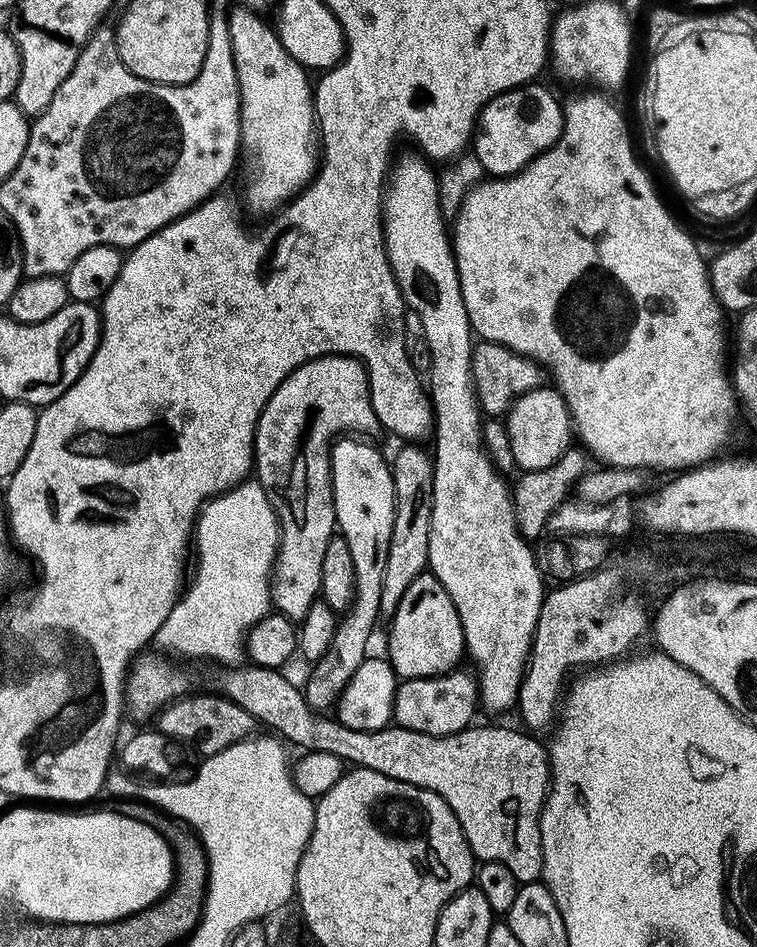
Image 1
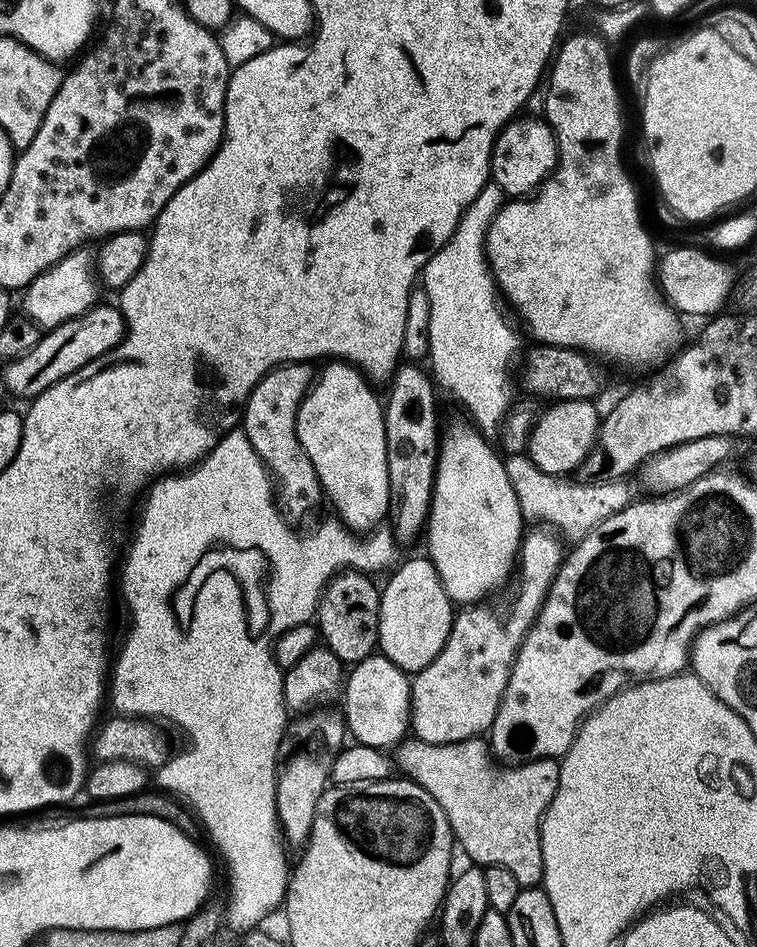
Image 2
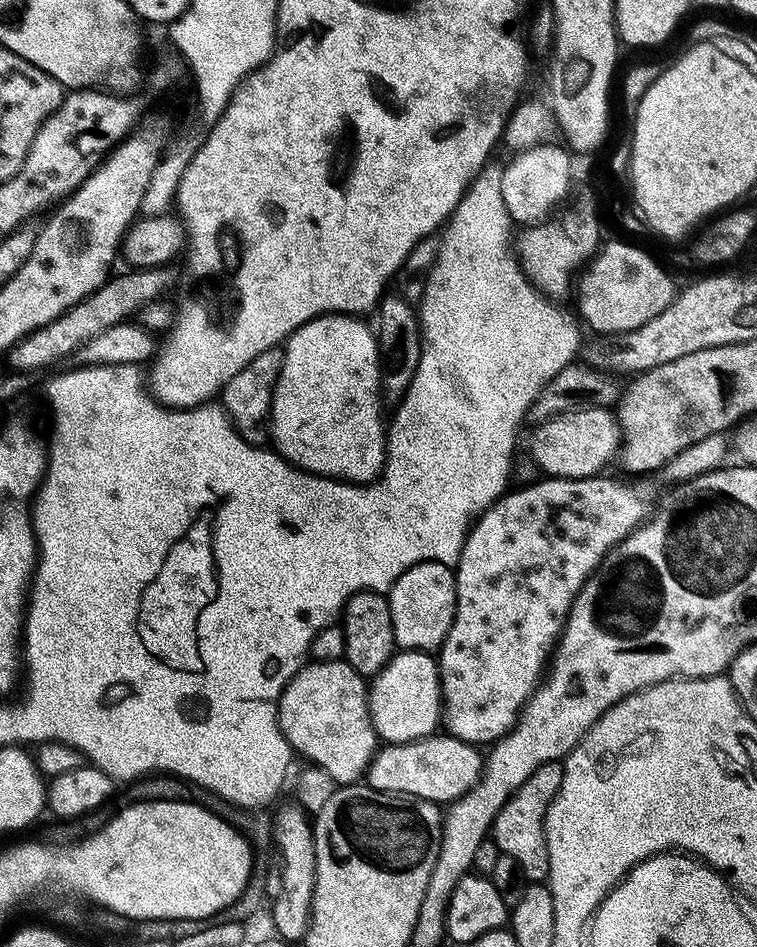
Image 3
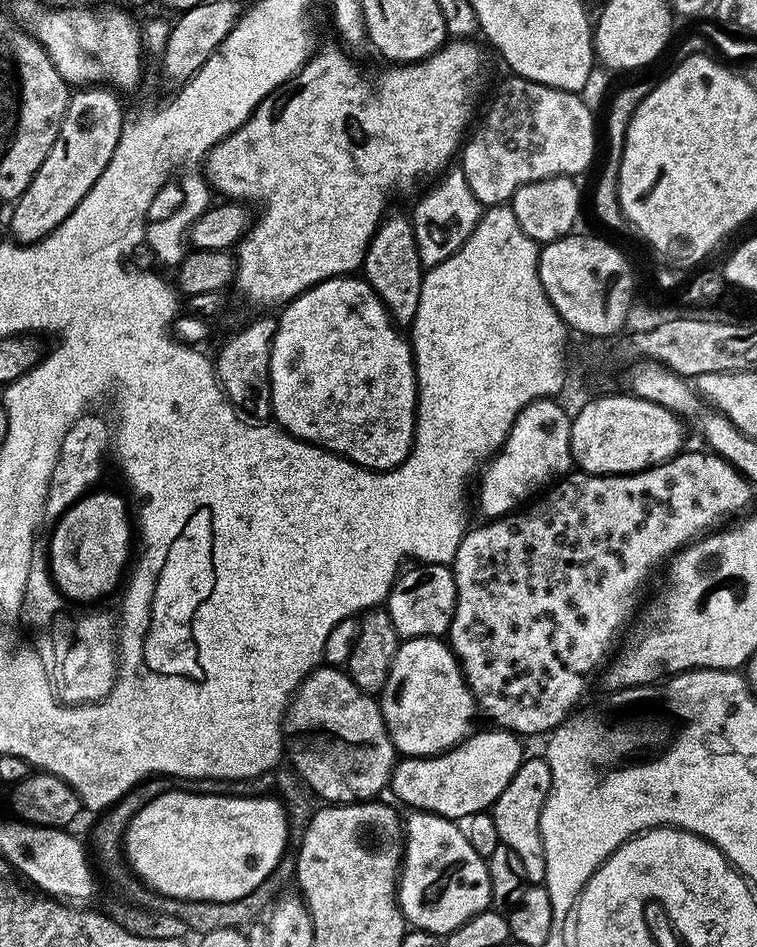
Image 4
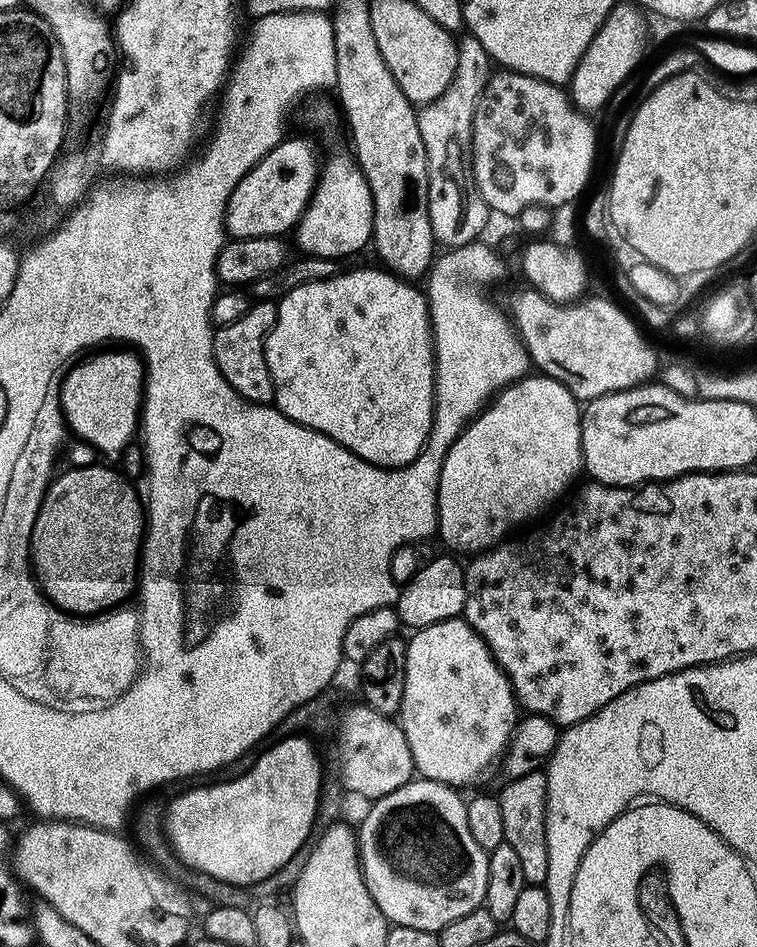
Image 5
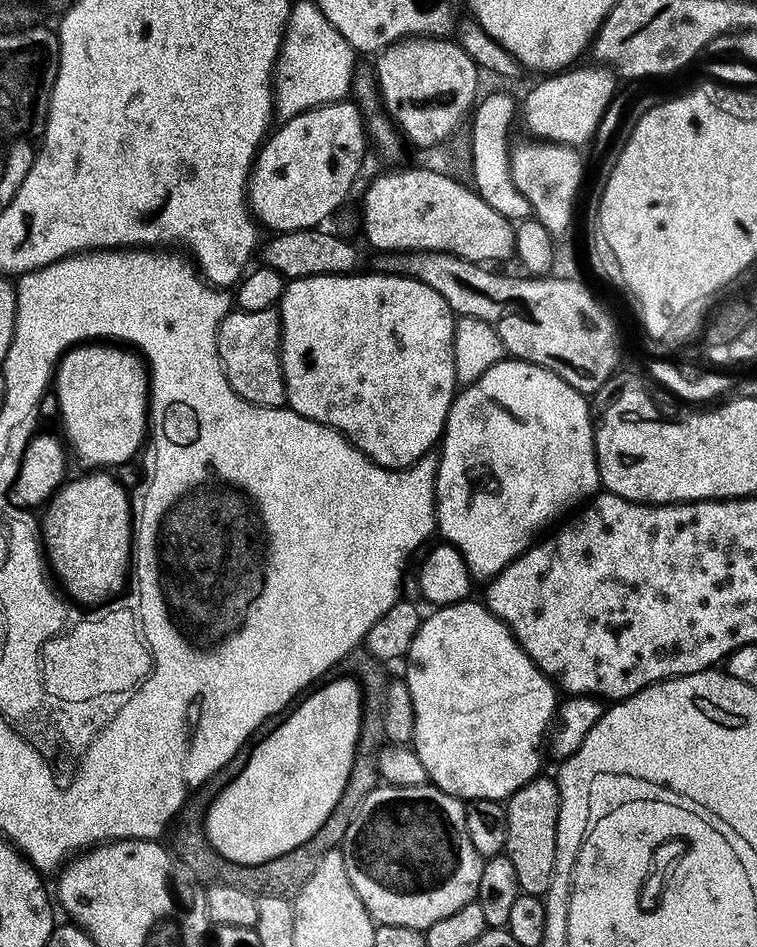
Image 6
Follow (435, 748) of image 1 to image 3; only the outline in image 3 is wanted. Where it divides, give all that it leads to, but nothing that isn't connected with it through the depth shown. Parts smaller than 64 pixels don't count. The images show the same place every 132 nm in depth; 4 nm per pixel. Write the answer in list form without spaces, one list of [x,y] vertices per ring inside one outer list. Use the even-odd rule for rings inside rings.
[[[543,764],[522,787],[504,803],[504,809],[496,815],[494,841],[505,856],[512,856],[514,862],[532,882],[544,882],[548,878],[548,847],[544,837],[544,819],[556,791],[562,786],[564,764]]]

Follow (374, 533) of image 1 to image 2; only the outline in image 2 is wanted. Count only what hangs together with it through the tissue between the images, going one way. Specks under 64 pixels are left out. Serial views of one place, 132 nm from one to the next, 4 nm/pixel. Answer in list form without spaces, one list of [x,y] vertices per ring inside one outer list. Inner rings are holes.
[[[328,362],[324,366],[300,403],[296,419],[298,442],[302,442],[302,450],[314,462],[323,495],[327,503],[329,500],[336,507],[335,515],[345,528],[367,534],[390,512],[384,404],[381,397],[376,397],[377,389],[356,365]],[[328,706],[309,710],[287,725],[286,751],[276,774],[276,816],[280,819],[283,839],[289,845],[307,844],[318,798],[329,788],[332,763],[345,746],[346,721],[339,711],[331,712]]]

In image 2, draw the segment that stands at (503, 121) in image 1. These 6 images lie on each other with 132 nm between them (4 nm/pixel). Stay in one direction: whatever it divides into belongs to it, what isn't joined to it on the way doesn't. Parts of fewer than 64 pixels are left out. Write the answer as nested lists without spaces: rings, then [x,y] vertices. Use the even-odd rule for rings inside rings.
[[[521,115],[508,121],[501,132],[497,132],[490,158],[491,183],[497,184],[508,198],[527,198],[539,189],[556,168],[556,133],[540,118]]]

